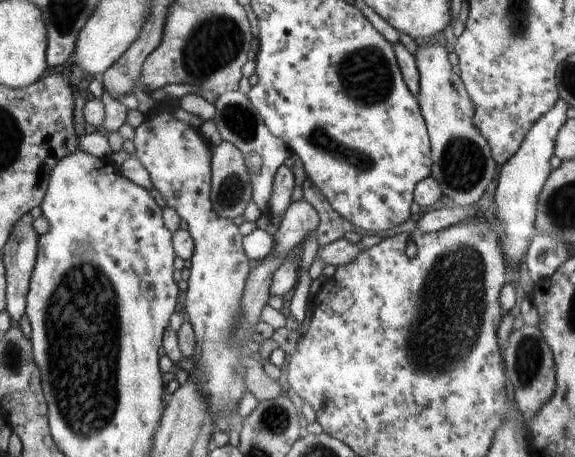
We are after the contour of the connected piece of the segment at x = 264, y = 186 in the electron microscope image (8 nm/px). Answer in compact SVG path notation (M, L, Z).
M235 90L221 93L216 100L215 109L213 122L222 140L234 144L241 151L249 171L252 199L263 214L268 214L268 200L273 194L274 174L292 153L282 140L269 132L254 106L242 92Z

